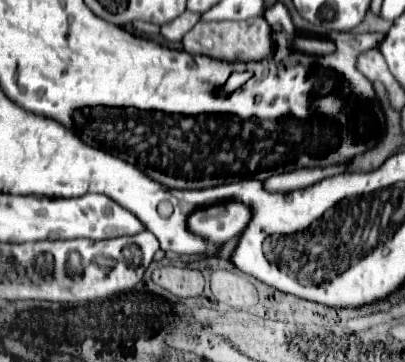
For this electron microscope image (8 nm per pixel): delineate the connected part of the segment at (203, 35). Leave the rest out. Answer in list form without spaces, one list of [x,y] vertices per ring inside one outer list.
[[[250,18],[242,22],[198,22],[182,40],[182,46],[188,54],[210,56],[222,62],[260,62],[276,48],[270,40],[272,28],[264,18]]]

